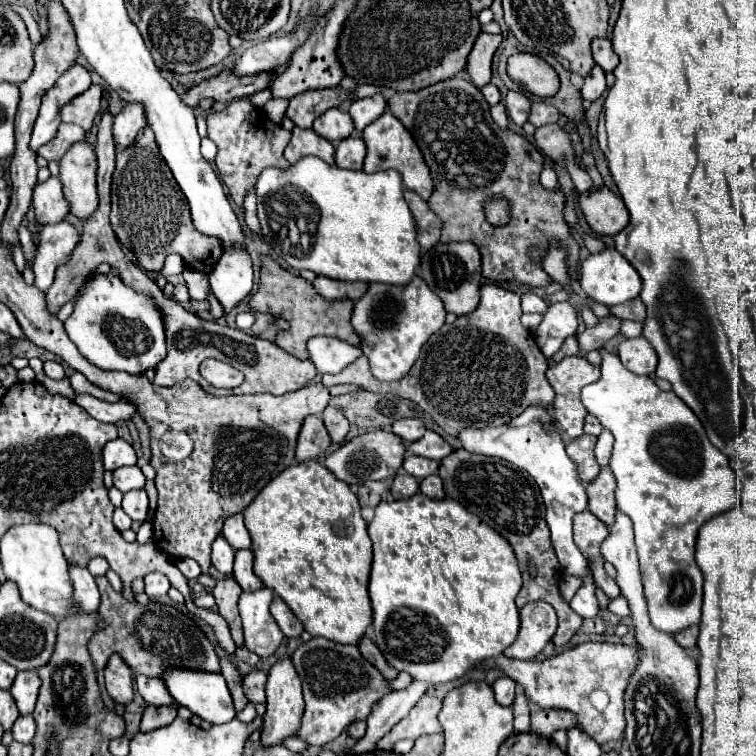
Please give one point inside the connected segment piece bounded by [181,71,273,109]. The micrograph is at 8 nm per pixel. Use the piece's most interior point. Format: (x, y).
(225, 87)

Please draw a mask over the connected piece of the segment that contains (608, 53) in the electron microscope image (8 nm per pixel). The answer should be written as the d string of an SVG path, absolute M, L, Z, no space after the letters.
M595 39L593 41L593 59L605 73L613 71L619 63L617 53L613 51L613 43L609 39Z

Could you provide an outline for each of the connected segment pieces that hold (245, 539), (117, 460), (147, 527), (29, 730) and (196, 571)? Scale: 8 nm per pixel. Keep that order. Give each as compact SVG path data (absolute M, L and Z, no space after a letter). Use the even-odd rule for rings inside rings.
M231 515L225 519L223 525L223 537L231 543L233 549L247 549L251 547L251 539L249 539L249 531L245 529L243 523L243 515Z
M113 439L103 449L103 463L105 463L105 469L115 471L125 465L135 465L137 455L135 455L135 449L127 441Z
M149 519L140 526L136 540L141 544L151 543L153 541L153 523Z
M25 715L25 717L19 717L11 729L15 741L19 743L31 743L33 737L35 737L35 721L31 715Z
M190 558L178 559L176 561L176 566L179 571L191 581L191 579L197 579L201 575L201 569L199 569L199 564Z

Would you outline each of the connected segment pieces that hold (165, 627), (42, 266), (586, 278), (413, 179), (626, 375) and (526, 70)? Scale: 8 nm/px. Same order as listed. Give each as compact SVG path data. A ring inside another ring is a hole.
M97 577L97 587L101 593L99 615L103 619L101 633L95 633L89 641L89 653L95 661L97 671L105 667L109 657L117 653L133 673L143 673L149 677L163 677L167 669L195 669L205 673L219 673L219 657L215 645L209 637L197 627L197 623L185 613L177 611L171 605L147 603L141 605L137 601L123 599L121 593L113 591L107 577ZM143 615L143 631L135 631L135 623Z
M67 221L45 225L41 229L39 253L33 261L35 287L39 287L43 293L51 287L57 265L77 247L77 243L79 243L79 231Z
M603 249L581 263L581 289L595 301L611 307L641 293L641 277L615 249Z
M385 111L383 117L373 121L371 125L367 125L367 129L363 131L363 139L367 145L367 157L365 157L363 171L375 173L375 171L383 171L383 169L395 169L403 177L403 185L407 189L415 191L423 199L431 197L431 193L433 193L431 169L427 169L427 163L423 161L421 149L415 145L415 139L411 137L411 133L403 127L403 123L399 119L393 117L391 111Z
M597 349L601 355L601 379L583 387L581 401L605 429L615 437L609 469L615 475L617 509L625 513L635 527L635 545L643 575L645 597L649 603L651 625L663 633L679 633L701 619L703 573L695 563L695 541L699 527L711 517L731 509L737 499L737 477L725 453L711 445L701 421L697 419L673 391L661 391L653 379L635 375L619 363L619 357L607 349Z
M515 53L507 61L507 75L531 95L541 99L559 91L559 77L551 65L531 53Z

